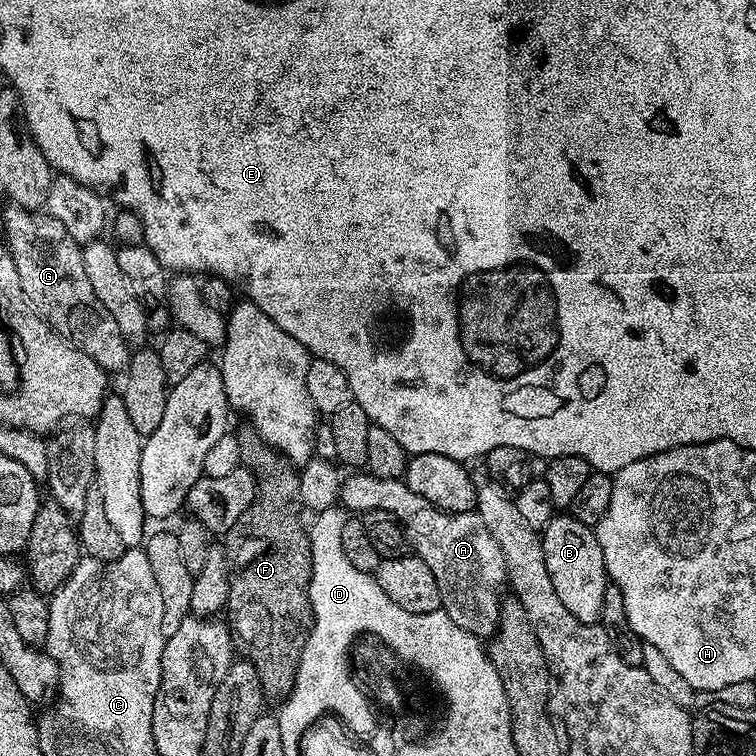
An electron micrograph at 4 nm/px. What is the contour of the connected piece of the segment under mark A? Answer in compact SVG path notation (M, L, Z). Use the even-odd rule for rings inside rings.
M352 474L343 481L339 503L343 505L349 513L363 514L370 510L386 510L394 514L404 523L408 530L408 543L411 551L430 566L430 574L438 582L440 591L440 602L442 611L450 618L454 618L457 626L462 626L470 634L481 638L488 638L495 633L500 623L500 609L502 607L502 595L500 591L505 591L508 582L508 571L506 570L506 558L502 554L502 546L494 542L494 534L490 534L488 524L482 522L482 518L477 512L444 512L441 508L434 507L426 498L414 494L410 486L405 484L403 479L378 478L371 474Z

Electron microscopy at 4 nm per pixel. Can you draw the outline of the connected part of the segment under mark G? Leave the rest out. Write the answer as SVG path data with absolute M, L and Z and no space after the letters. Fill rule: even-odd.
M8 206L4 212L4 234L8 238L6 247L14 258L14 266L18 266L18 282L22 282L22 290L32 309L63 340L69 340L78 350L82 350L82 354L90 354L90 358L94 358L94 362L98 362L98 366L102 366L105 372L123 373L128 366L129 341L125 340L122 330L118 330L118 322L114 322L110 310L106 310L106 306L102 306L102 302L98 302L94 295L86 266L82 262L81 245L70 238L70 234L66 234L66 226L62 226L62 222L58 222L58 218L54 218L46 210Z

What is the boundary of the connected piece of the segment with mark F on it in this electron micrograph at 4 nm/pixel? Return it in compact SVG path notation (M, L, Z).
M244 426L235 435L240 447L241 465L256 475L256 500L226 534L226 547L232 565L226 623L232 632L235 651L252 663L254 670L258 670L265 697L269 701L280 702L294 686L302 650L308 641L308 631L314 619L308 597L312 581L312 555L308 529L305 521L300 521L300 473L297 465L290 463L273 445L267 444L255 428Z

